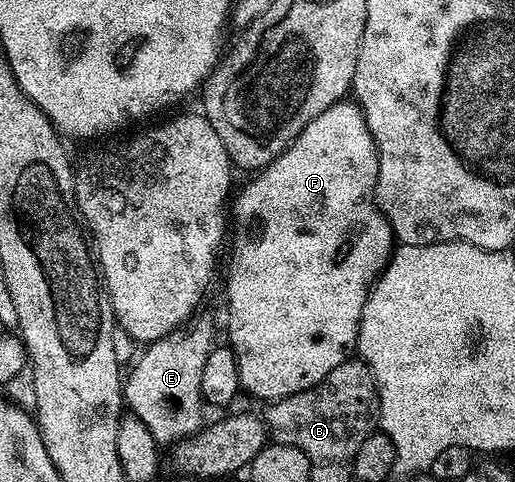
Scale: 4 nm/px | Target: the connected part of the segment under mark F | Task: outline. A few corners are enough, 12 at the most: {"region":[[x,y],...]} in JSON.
{"region":[[337,102],[232,202],[228,345],[269,404],[355,353],[396,239]]}

